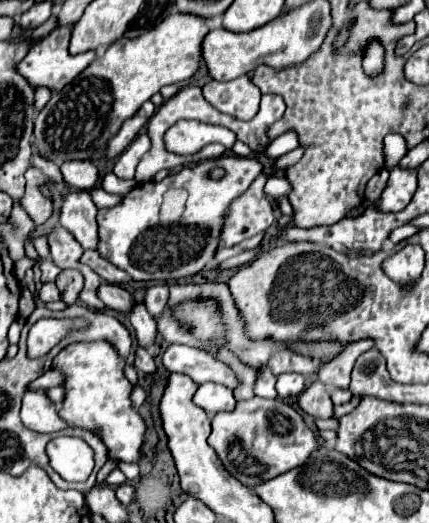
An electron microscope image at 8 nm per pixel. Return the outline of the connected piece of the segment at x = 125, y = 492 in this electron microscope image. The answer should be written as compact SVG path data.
M122 484L116 488L116 494L118 494L118 500L122 500L122 504L130 506L134 502L134 494L136 494L136 488L132 484Z

